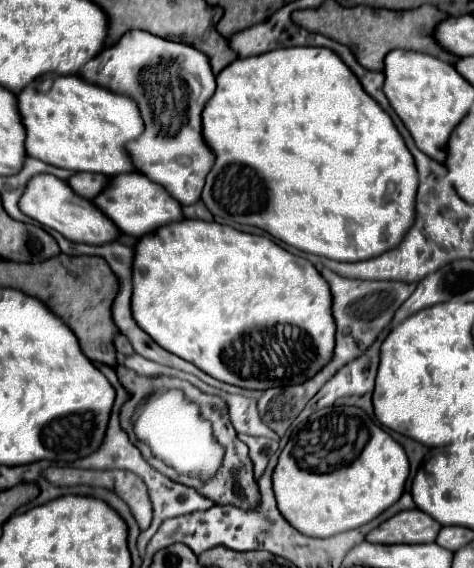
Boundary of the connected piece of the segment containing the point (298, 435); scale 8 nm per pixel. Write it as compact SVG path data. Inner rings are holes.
M333 405L311 413L307 423L291 433L271 479L277 509L291 527L311 537L333 537L335 533L351 531L373 521L387 507L391 507L403 495L407 477L409 461L397 441L393 441L381 427L377 427L363 409Z

